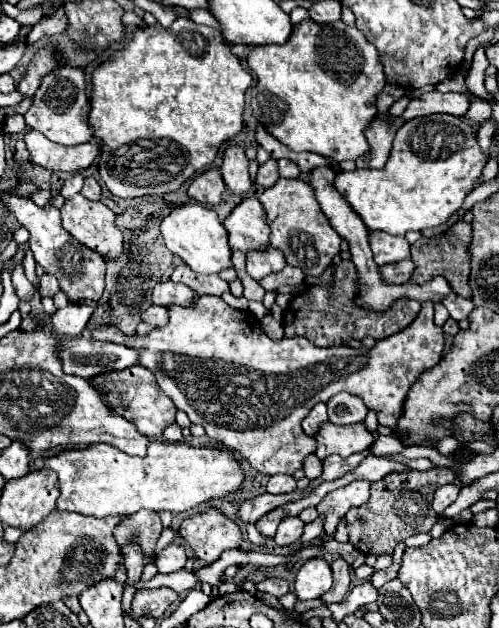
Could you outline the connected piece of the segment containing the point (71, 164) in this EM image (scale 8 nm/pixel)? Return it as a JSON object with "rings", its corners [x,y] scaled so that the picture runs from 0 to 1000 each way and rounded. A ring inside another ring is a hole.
{"rings":[[[60,207],[48,213],[52,239],[60,242],[60,261],[92,268],[92,271],[120,271],[120,274],[152,274],[176,268],[188,252],[196,248],[196,229],[172,226],[164,232],[116,232],[100,226],[76,207]]]}

